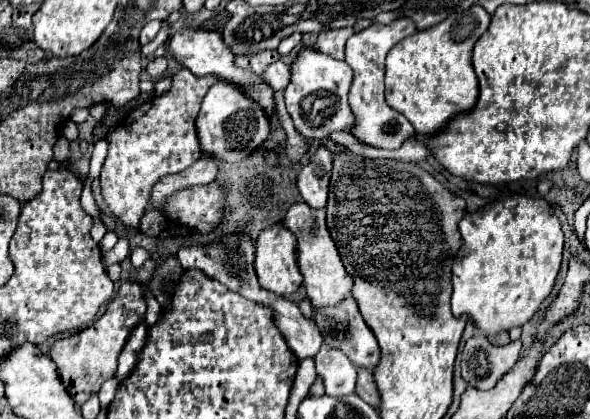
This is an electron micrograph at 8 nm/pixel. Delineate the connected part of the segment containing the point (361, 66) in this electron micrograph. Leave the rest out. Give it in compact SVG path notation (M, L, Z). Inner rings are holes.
M402 17L402 19L392 21L390 25L372 23L370 27L362 29L360 33L354 33L346 43L346 63L354 71L354 81L352 81L350 97L348 97L350 109L356 117L354 137L368 145L382 147L382 149L396 149L402 145L402 141L406 137L416 135L416 131L412 129L408 119L404 115L400 115L398 111L394 111L392 107L388 107L388 103L384 99L384 59L398 41L402 41L404 37L408 37L412 33L416 33L416 25L412 25L412 19Z

